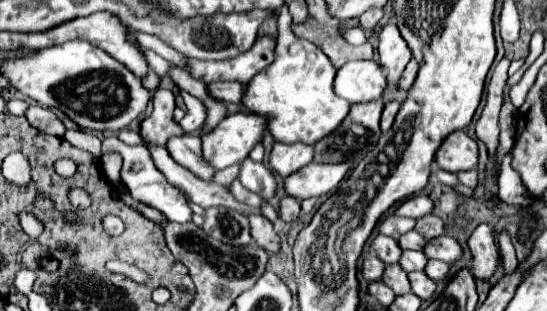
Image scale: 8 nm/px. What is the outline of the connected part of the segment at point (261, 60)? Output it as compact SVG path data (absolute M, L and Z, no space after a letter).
M260 36L256 44L230 60L192 60L186 58L190 74L206 84L218 81L234 81L248 84L252 76L268 68L274 60L276 38L274 36Z

